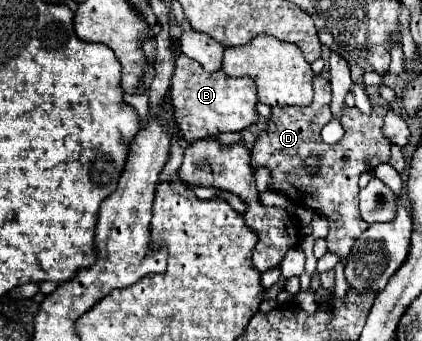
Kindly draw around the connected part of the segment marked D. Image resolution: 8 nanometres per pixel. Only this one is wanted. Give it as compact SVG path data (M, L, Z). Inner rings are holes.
M315 75L313 91L315 97L309 107L275 105L271 109L267 129L257 135L257 141L251 149L251 169L255 173L259 167L267 167L271 171L273 191L281 191L293 203L325 215L329 219L329 233L325 237L327 247L331 253L337 253L341 259L345 259L359 235L369 227L367 223L363 223L357 209L359 175L373 171L379 163L387 163L391 157L391 143L381 135L383 117L391 109L391 105L373 105L373 113L369 115L361 113L356 107L346 107L341 115L344 136L335 145L327 145L321 139L321 129L333 119L331 85L323 75ZM309 155L317 155L321 159L317 175L311 175L303 169L303 161Z

